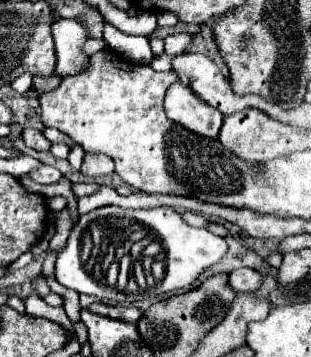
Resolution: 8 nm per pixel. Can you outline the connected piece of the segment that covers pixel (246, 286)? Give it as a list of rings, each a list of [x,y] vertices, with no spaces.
[[[236,269],[230,273],[230,285],[234,291],[252,293],[262,285],[262,273],[256,269]]]

